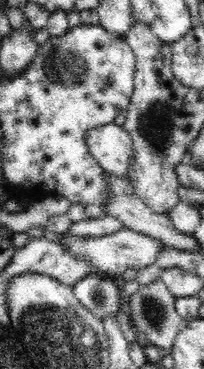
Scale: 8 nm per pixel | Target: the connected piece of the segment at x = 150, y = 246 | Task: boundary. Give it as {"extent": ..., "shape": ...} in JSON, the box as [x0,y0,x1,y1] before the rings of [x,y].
{"extent":[58,227,166,280],"shape":[[[124,227],[116,233],[112,233],[112,235],[103,235],[102,237],[95,238],[80,238],[72,236],[70,232],[64,232],[61,234],[58,243],[60,245],[63,243],[67,250],[72,255],[75,255],[75,257],[87,259],[95,267],[96,274],[118,280],[128,268],[134,268],[138,271],[148,264],[155,263],[161,247],[166,246],[150,236]]]}

